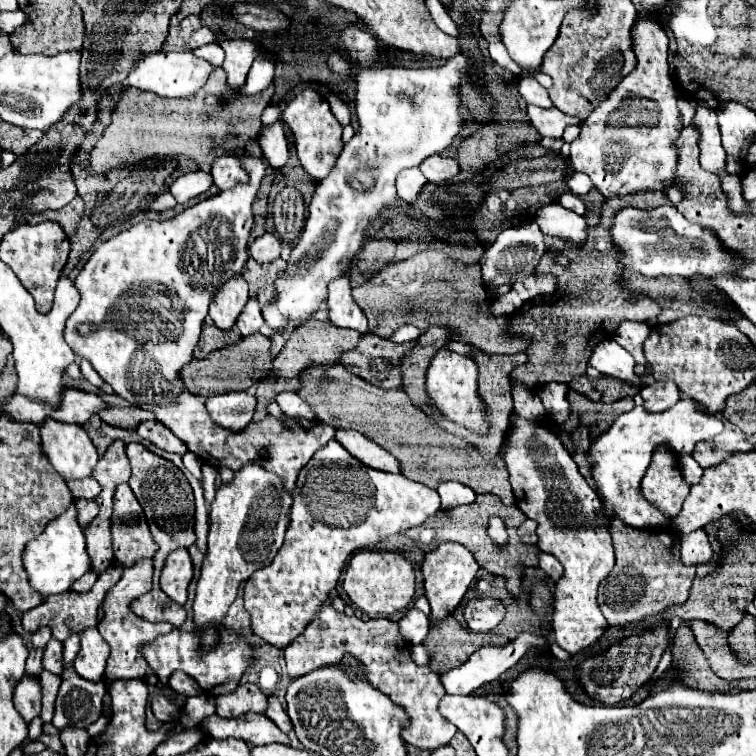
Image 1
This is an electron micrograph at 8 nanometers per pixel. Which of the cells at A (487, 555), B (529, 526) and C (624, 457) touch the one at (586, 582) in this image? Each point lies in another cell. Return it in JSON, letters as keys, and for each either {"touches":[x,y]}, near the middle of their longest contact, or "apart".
{"A":{"touches":[520,510]},"B":{"touches":[535,529]},"C":{"touches":[603,505]}}

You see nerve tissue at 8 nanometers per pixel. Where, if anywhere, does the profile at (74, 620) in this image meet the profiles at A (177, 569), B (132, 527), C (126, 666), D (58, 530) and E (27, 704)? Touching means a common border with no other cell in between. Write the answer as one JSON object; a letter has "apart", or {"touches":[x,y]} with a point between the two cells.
{"A":"apart","B":{"touches":[120,563]},"C":{"touches":[106,594]},"D":{"touches":[57,593]},"E":"apart"}

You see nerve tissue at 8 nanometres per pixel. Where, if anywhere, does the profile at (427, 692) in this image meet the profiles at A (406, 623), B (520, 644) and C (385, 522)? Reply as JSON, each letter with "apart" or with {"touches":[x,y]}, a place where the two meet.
{"A":{"touches":[403,635]},"B":{"touches":[443,685]},"C":{"touches":[305,627]}}

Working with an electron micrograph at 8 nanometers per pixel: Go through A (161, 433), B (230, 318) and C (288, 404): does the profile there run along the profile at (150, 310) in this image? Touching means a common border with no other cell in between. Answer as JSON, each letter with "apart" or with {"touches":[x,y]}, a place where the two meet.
{"A":{"touches":[173,433]},"B":{"touches":[218,293]},"C":{"touches":[302,418]}}

